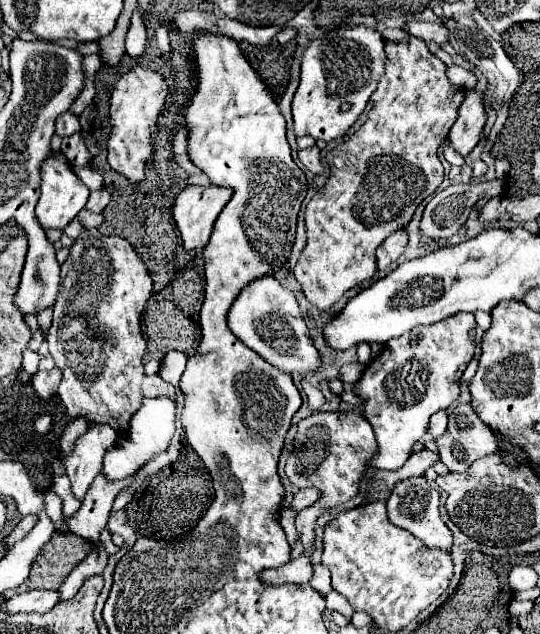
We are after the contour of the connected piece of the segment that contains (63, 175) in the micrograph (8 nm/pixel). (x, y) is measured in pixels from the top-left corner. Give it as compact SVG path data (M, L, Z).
M54 151L44 159L42 167L42 185L40 185L40 201L36 205L36 217L44 229L64 229L86 205L90 197L90 189L80 181L80 177L74 173L72 163L66 159L62 151Z

